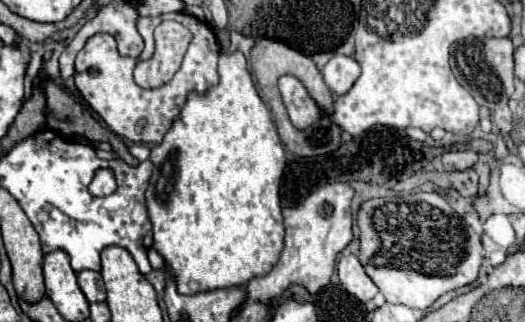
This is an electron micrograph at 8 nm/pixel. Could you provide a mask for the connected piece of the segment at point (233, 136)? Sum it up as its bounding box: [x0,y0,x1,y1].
[145,51,285,295]

